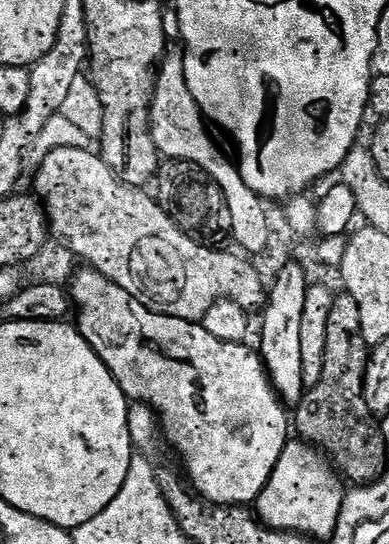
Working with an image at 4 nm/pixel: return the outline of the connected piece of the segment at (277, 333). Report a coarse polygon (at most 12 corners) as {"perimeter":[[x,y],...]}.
{"perimeter":[[283,267],[261,321],[261,362],[286,406],[305,395],[301,324],[311,281]]}

